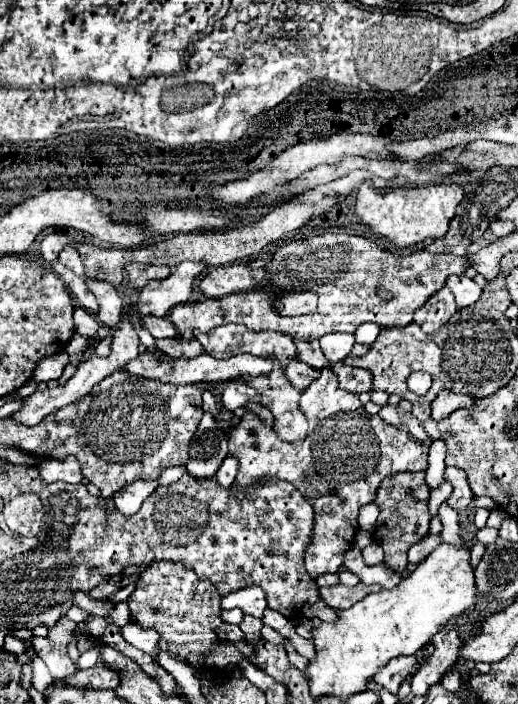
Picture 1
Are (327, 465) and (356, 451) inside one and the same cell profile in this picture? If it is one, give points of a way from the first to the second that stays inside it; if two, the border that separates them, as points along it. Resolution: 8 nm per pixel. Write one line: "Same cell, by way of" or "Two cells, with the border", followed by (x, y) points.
Same cell, by way of (343, 456)

